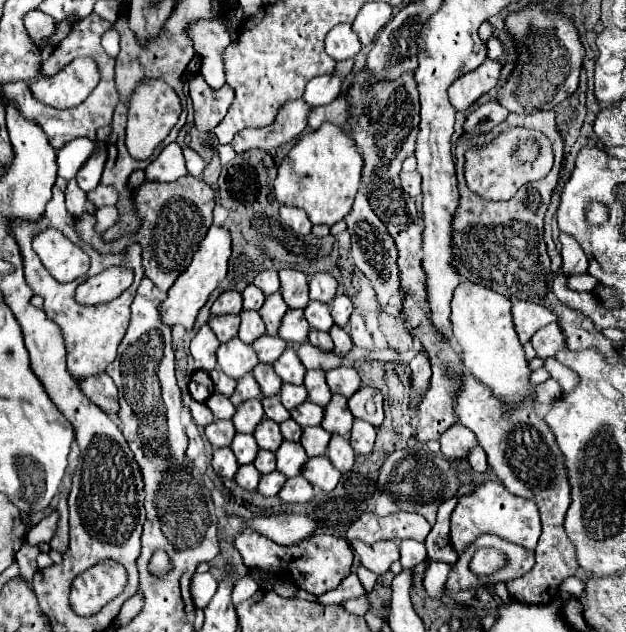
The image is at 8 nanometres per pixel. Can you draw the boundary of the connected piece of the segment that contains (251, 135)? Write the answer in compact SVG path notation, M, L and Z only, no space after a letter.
M302 99L284 103L270 125L242 129L238 135L234 135L232 141L234 151L236 153L244 153L248 149L271 151L282 143L288 143L290 139L298 137L304 131L308 111L310 107Z

